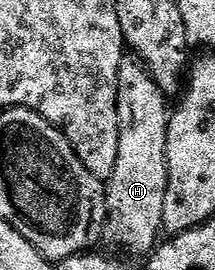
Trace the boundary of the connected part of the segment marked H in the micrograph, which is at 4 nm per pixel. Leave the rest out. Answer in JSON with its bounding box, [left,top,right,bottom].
[106,57,168,254]

